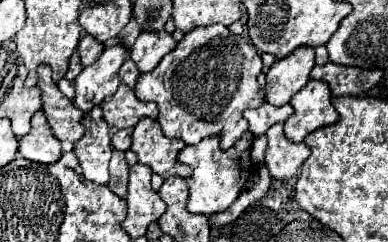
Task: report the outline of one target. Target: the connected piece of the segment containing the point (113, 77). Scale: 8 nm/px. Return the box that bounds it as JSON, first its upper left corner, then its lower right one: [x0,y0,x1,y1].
[74,44,128,112]

